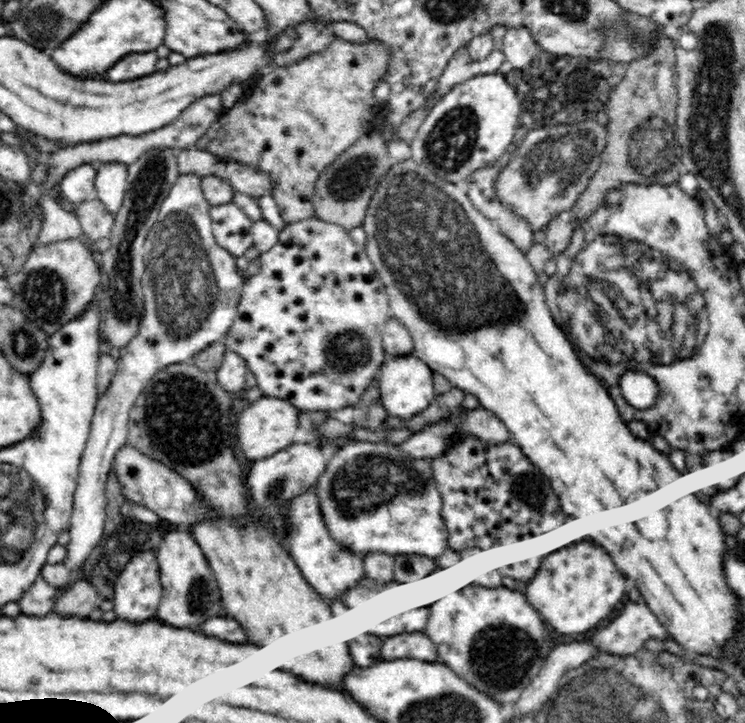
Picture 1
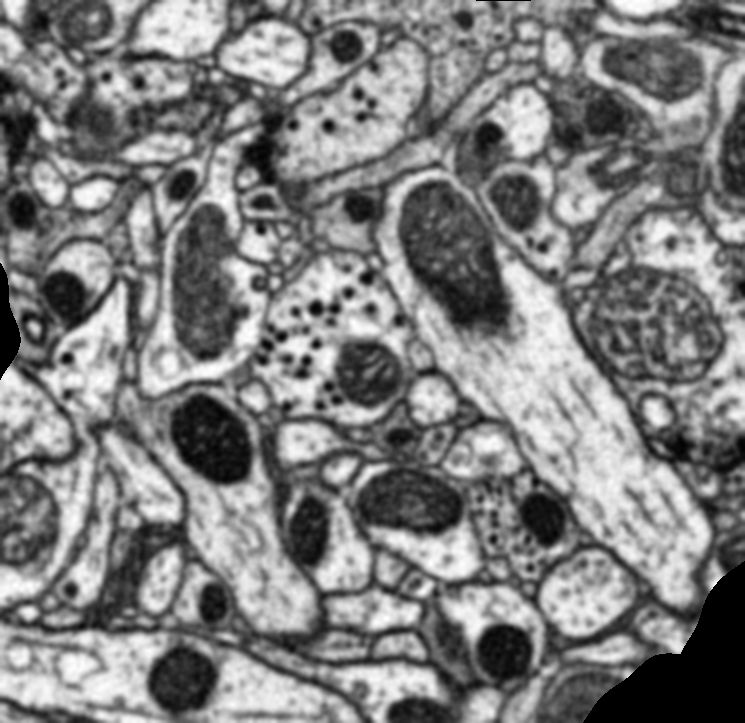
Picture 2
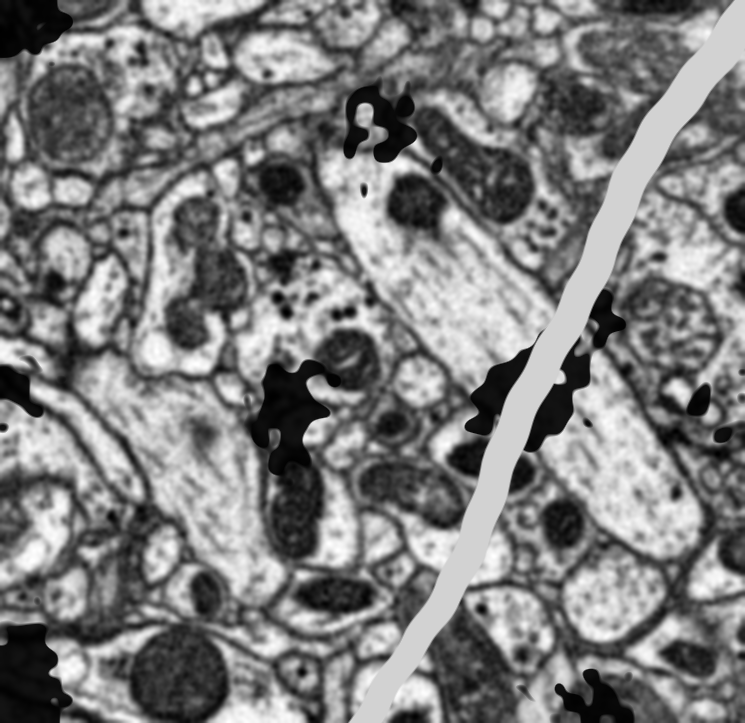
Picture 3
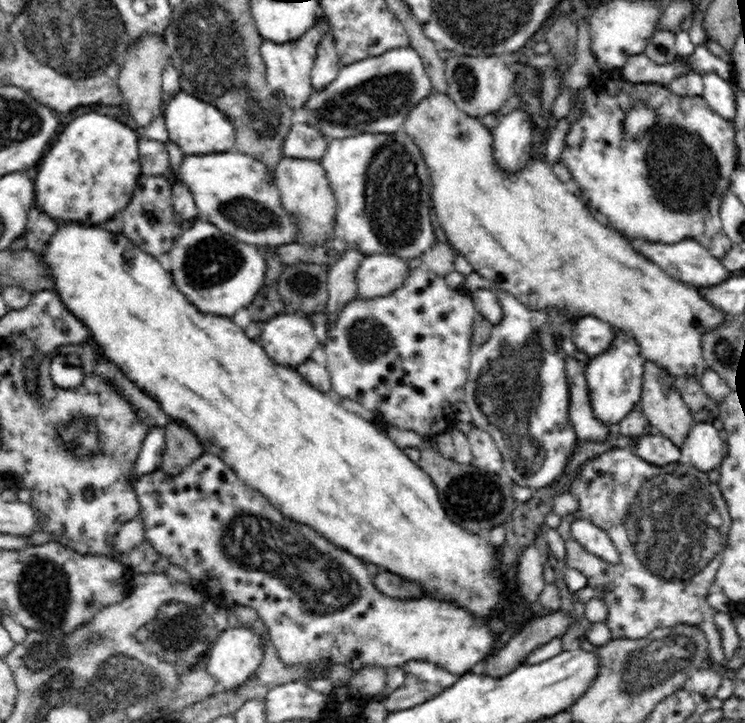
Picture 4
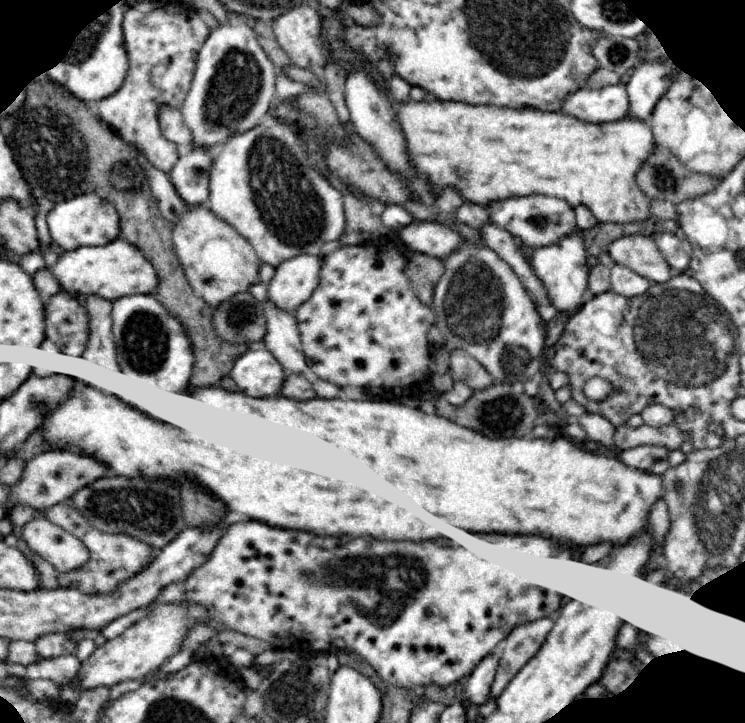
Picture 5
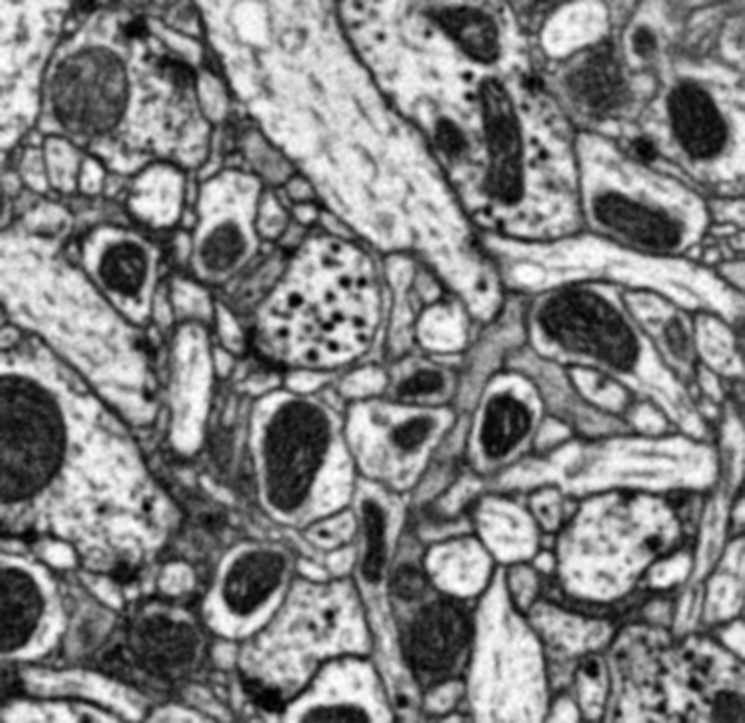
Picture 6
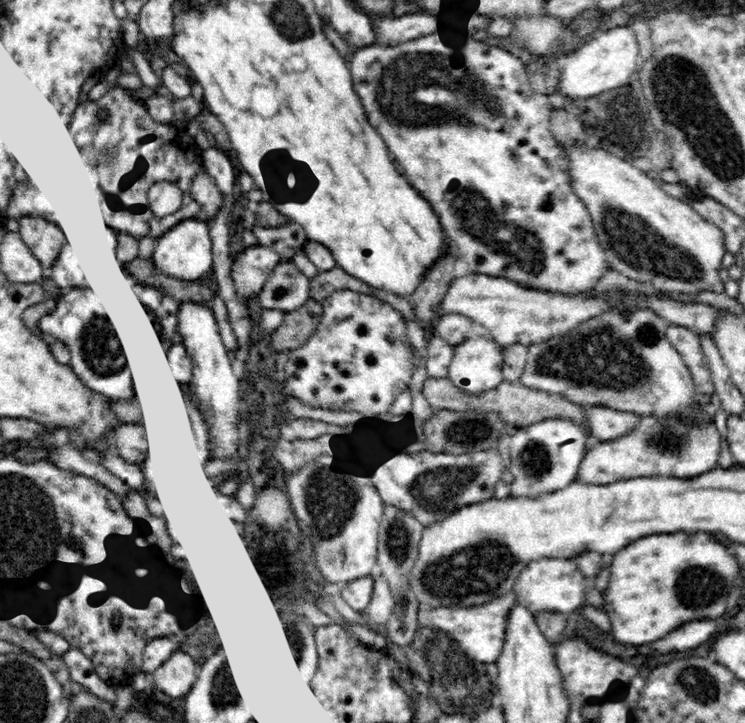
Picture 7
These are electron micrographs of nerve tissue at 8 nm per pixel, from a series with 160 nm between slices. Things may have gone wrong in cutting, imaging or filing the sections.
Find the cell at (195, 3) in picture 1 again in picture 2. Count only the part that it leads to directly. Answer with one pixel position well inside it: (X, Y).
(270, 51)

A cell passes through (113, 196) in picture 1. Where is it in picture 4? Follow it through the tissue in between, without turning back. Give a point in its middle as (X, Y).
(587, 428)

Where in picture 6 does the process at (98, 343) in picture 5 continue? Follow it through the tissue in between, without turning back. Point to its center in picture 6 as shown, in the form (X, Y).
(552, 432)

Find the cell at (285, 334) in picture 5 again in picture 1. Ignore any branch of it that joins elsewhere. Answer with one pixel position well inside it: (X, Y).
(270, 482)

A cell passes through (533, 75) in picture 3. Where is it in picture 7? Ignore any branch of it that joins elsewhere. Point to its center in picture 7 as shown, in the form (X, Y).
(603, 64)

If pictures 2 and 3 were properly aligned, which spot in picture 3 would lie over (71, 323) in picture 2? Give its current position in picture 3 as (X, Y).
(57, 320)

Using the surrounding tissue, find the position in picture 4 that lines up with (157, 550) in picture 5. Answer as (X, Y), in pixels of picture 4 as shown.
(129, 443)

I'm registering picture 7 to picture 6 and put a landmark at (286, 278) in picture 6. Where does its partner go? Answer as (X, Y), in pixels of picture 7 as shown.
(305, 343)

